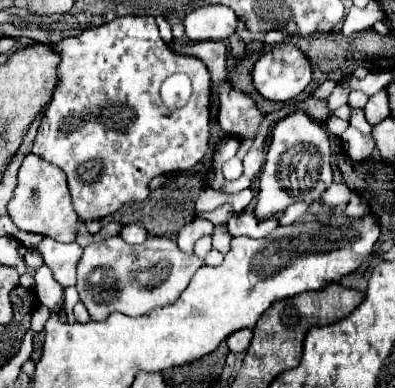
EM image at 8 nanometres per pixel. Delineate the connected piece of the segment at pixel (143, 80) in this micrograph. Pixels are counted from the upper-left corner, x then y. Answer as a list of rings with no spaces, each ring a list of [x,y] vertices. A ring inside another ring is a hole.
[[[120,16],[78,36],[60,40],[52,48],[60,54],[58,86],[38,128],[32,152],[66,172],[74,210],[80,220],[96,220],[116,212],[126,202],[144,200],[148,196],[148,182],[154,176],[190,170],[204,158],[210,138],[210,72],[202,60],[172,52],[160,38],[154,16]],[[174,72],[188,74],[194,92],[186,106],[168,110],[160,98],[160,84]]]

